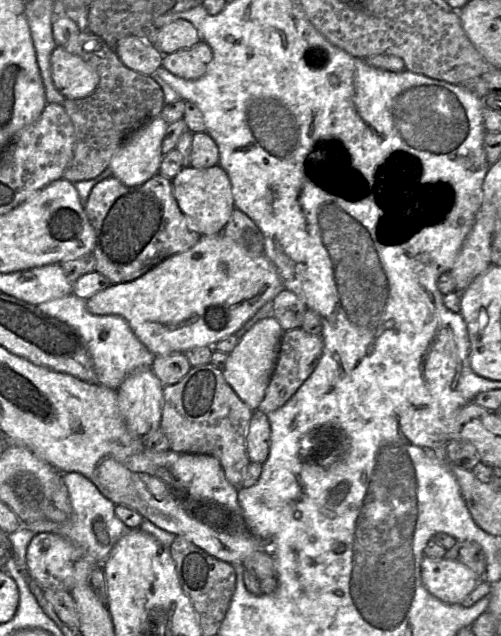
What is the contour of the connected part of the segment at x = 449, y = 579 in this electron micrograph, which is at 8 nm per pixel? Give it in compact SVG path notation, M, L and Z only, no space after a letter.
M424 556L421 579L426 589L448 604L460 603L480 582L480 577L458 560Z

